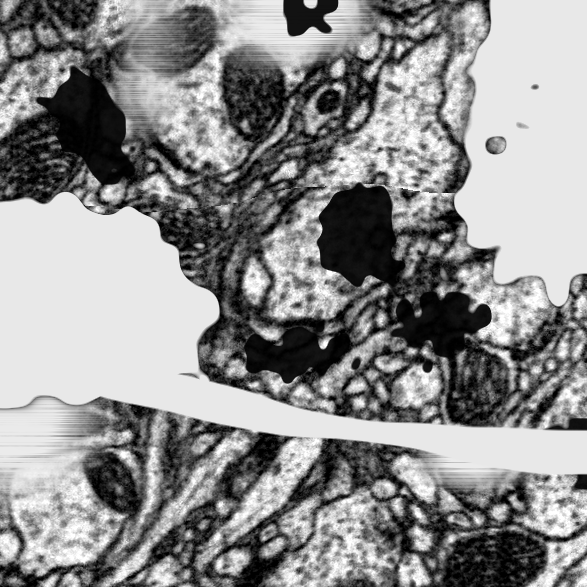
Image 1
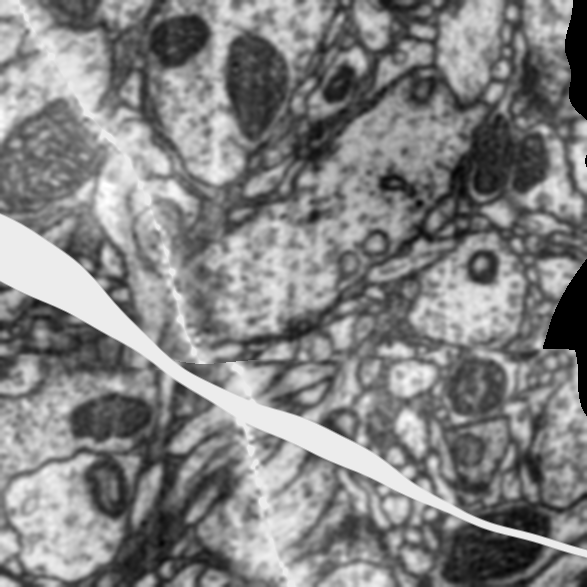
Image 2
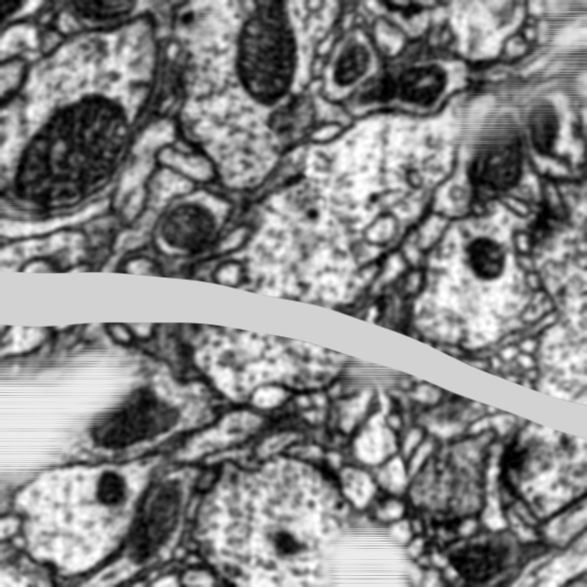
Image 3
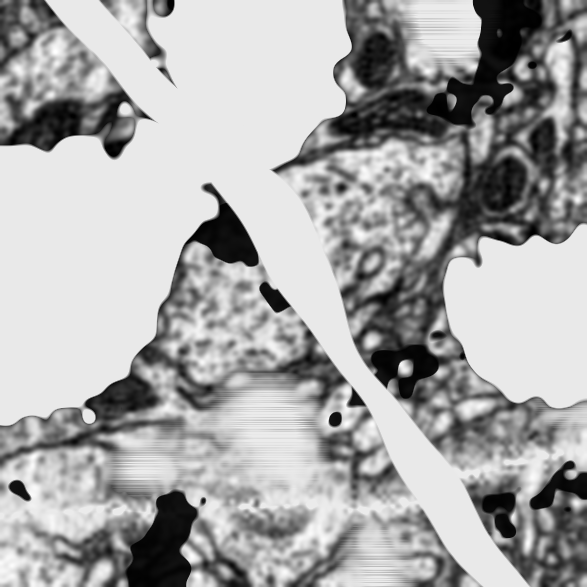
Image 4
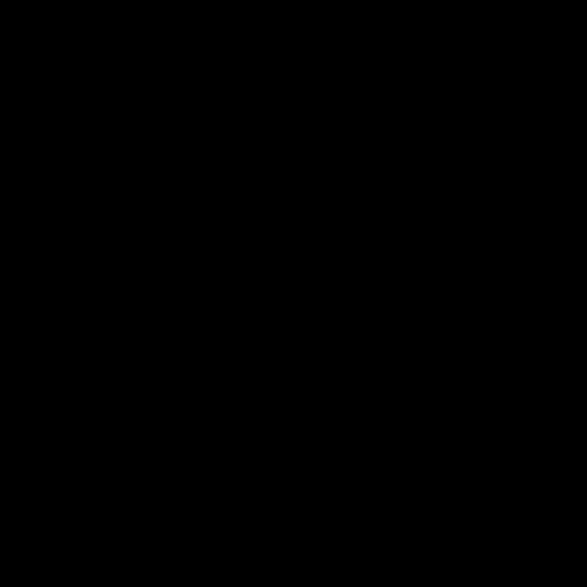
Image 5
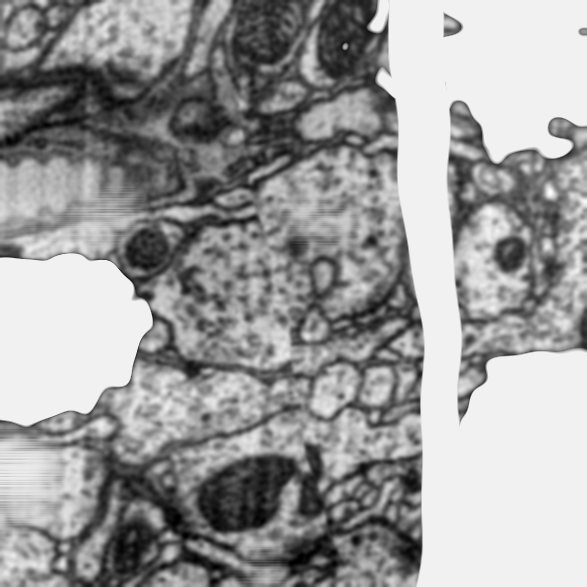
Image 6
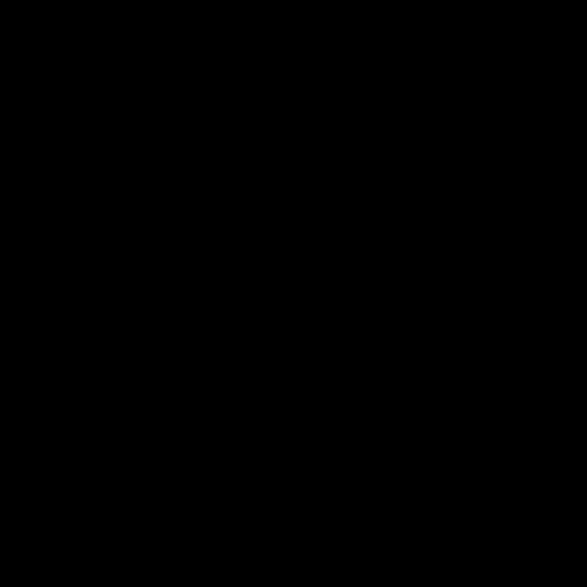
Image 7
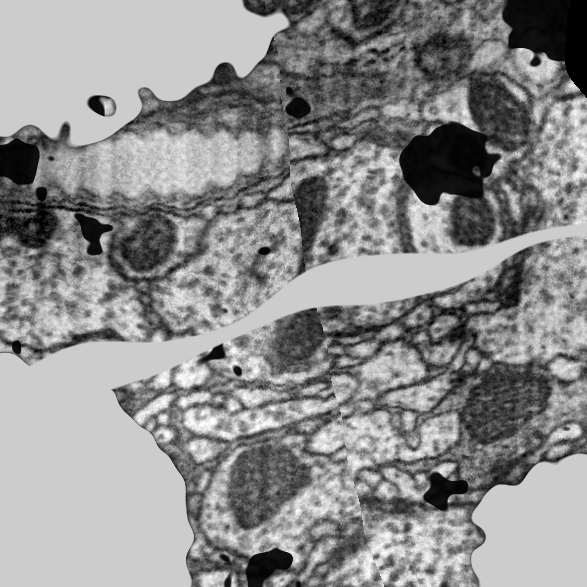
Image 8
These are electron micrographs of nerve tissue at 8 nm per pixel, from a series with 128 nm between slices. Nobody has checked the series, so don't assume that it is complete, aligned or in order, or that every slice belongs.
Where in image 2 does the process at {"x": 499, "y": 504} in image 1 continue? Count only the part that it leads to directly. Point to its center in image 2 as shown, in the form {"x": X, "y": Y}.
{"x": 512, "y": 486}

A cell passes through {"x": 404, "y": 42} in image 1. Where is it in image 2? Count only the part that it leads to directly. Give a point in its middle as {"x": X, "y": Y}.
{"x": 409, "y": 54}

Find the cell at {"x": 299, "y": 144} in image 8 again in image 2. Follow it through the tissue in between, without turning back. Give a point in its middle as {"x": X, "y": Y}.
{"x": 137, "y": 137}

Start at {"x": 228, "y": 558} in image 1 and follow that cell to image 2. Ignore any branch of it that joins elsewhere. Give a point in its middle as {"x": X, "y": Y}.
{"x": 212, "y": 580}

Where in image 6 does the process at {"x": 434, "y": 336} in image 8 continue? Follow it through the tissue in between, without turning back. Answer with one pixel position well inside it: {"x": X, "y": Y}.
{"x": 162, "y": 406}

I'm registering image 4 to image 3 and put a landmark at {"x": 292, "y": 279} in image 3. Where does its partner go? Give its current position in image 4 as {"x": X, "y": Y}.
{"x": 248, "y": 302}

